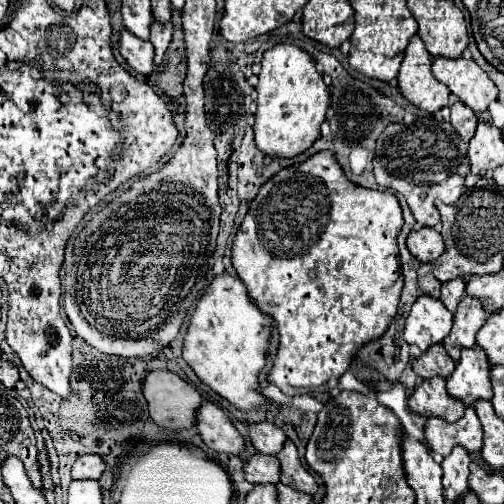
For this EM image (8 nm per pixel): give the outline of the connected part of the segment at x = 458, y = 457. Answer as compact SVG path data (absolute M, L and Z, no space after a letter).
M462 446L454 448L450 456L442 460L442 470L444 470L442 484L444 484L444 496L448 502L460 500L470 490L470 486L466 484L470 474L468 466L470 466L470 454Z

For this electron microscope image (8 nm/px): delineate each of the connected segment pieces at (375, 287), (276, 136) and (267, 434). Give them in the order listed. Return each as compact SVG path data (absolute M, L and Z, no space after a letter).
M330 150L316 152L306 162L280 170L278 174L274 174L270 180L266 180L260 186L256 198L250 202L250 210L248 210L246 218L242 220L242 224L236 232L236 238L234 238L234 244L232 244L232 264L238 272L238 276L240 276L240 280L246 284L250 298L258 304L258 308L262 312L268 312L274 318L276 326L278 326L280 346L278 346L278 356L274 360L274 366L268 374L268 380L272 384L276 384L284 394L296 396L296 394L304 394L304 392L330 390L332 386L338 384L338 378L348 370L350 360L356 354L358 346L362 346L362 344L366 344L374 338L380 338L386 332L392 318L396 316L396 308L398 308L398 300L400 300L400 288L392 288L392 286L400 278L396 236L398 236L402 224L404 224L402 208L400 208L400 202L398 202L396 194L392 194L392 192L374 192L370 188L364 188L364 186L358 186L358 184L350 182L346 178L342 166L338 164L334 152L330 152Z
M276 44L264 52L262 72L258 74L258 110L256 110L256 146L274 158L292 158L302 154L320 136L320 124L330 106L330 90L316 70L312 56L294 44Z
M260 422L260 424L250 424L248 426L248 432L250 432L250 438L252 438L252 444L256 446L258 452L262 454L268 454L268 456L276 456L278 450L284 448L284 442L286 442L286 434L270 424L270 422Z

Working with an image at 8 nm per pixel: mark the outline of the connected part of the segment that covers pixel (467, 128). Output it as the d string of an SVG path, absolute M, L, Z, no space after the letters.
M456 100L452 106L452 128L464 138L464 140L470 140L476 132L476 124L478 124L478 118L474 114L472 108L466 108L466 104L462 104L460 100Z

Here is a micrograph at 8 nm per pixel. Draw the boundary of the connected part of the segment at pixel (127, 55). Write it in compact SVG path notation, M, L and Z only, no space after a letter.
M124 30L120 36L120 42L118 42L118 48L120 48L120 54L124 56L124 60L128 62L128 66L134 68L136 72L140 72L144 76L150 76L152 72L156 72L154 48L150 42L140 40L138 36Z

